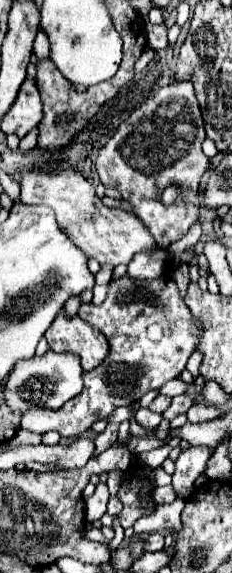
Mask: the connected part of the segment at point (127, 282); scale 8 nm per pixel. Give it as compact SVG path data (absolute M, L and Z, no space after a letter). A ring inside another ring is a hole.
M170 271L156 279L134 279L126 273L120 279L112 279L108 287L104 303L82 303L78 309L78 315L98 327L108 339L110 351L106 359L92 371L84 371L86 387L58 411L46 411L42 407L26 411L20 423L22 429L40 435L58 431L62 437L78 437L86 433L94 421L110 417L116 407L132 405L144 393L160 389L166 381L184 371L188 357L200 341L202 323L192 317Z

